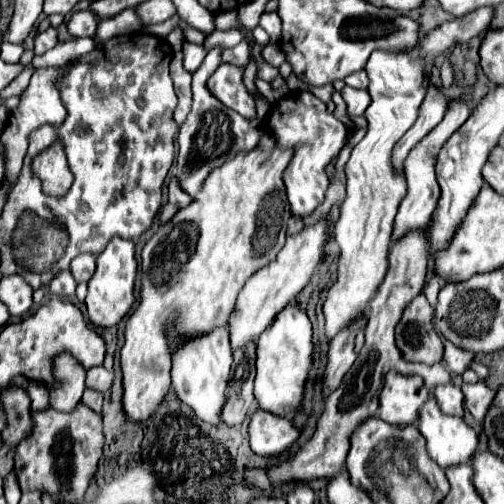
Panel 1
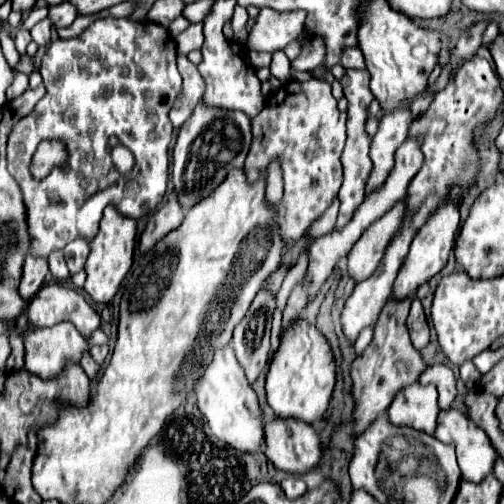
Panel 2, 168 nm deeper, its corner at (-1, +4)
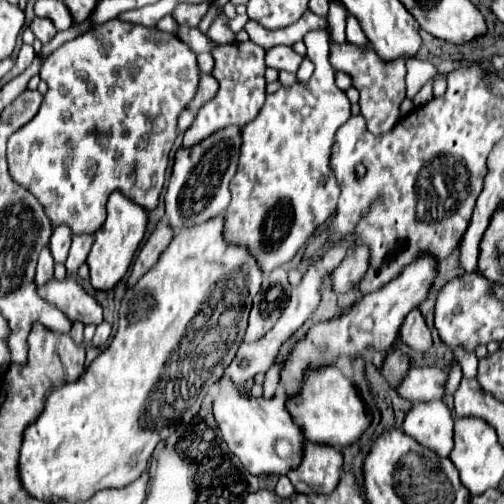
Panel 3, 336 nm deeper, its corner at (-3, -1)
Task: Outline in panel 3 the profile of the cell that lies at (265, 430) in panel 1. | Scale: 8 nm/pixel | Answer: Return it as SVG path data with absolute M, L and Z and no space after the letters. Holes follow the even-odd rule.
M306 441L306 447L302 449L302 463L294 471L288 471L288 479L298 493L332 493L338 485L340 469L340 449Z

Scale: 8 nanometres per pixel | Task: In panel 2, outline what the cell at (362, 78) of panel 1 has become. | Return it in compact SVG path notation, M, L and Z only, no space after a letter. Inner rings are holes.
M348 46L348 48L344 48L340 62L342 62L344 68L366 68L366 64L364 64L364 54L362 54L362 50L360 50L358 46Z

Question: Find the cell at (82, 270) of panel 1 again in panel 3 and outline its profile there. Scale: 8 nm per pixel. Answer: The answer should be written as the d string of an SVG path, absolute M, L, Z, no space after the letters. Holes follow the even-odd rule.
M76 235L72 239L72 247L70 247L70 253L68 253L68 259L66 259L68 275L76 275L78 267L86 263L92 243L94 243L94 237L92 235Z

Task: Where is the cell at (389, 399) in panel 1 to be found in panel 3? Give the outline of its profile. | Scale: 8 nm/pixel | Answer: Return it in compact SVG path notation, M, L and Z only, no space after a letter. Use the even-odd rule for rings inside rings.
M428 401L414 403L402 423L402 431L414 437L418 443L436 451L440 457L448 457L454 441L452 441L452 413L444 405L444 401Z

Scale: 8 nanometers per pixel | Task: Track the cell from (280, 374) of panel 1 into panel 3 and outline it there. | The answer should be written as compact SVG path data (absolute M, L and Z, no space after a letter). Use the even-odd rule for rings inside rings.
M322 367L322 371L306 371L306 379L302 381L300 391L294 397L288 397L286 409L302 433L306 441L324 443L332 447L346 447L360 439L360 435L370 425L370 415L364 409L354 385L334 367Z

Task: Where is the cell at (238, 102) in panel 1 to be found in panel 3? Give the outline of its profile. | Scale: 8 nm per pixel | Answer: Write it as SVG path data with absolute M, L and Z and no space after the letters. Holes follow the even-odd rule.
M252 41L230 43L224 47L214 47L212 57L214 57L212 75L218 79L220 89L218 89L214 99L210 99L208 103L204 103L200 107L194 123L184 133L184 145L186 147L200 143L202 139L206 139L208 135L212 135L214 131L218 131L222 127L228 127L228 125L244 127L246 123L254 121L258 111L262 109L264 99L266 99L266 93L264 93L266 65L264 65L264 49L262 47L254 45Z

